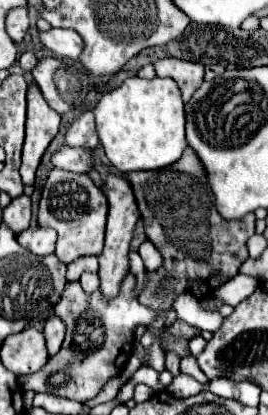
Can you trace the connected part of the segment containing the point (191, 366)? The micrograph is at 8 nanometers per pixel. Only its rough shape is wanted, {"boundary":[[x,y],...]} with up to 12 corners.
{"boundary":[[193,355],[181,359],[181,373],[207,383],[207,377]]}

